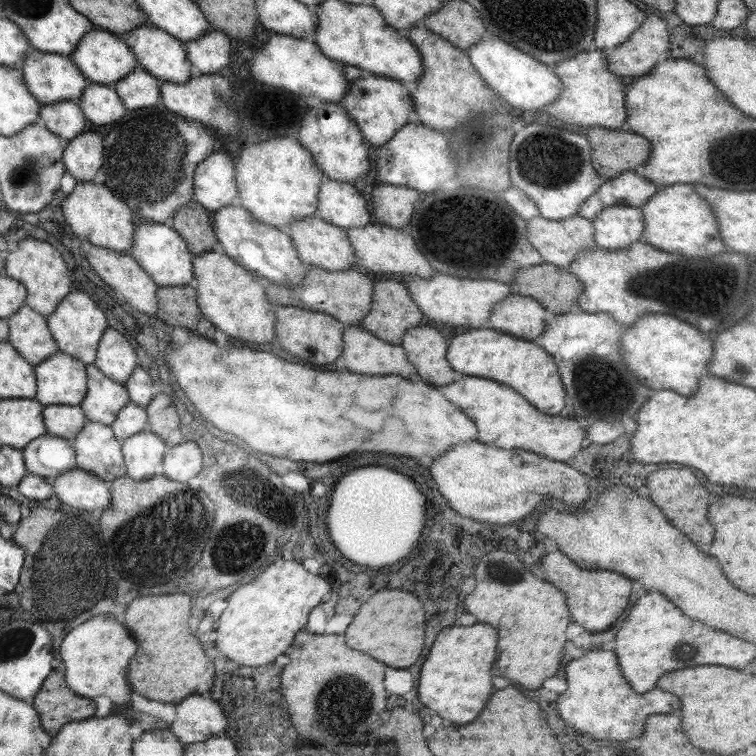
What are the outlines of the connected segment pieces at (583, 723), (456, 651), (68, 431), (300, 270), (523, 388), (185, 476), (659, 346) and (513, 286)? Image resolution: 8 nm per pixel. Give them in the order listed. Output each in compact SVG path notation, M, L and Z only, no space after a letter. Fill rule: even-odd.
M601 648L589 650L585 656L565 666L567 690L557 696L557 712L563 722L595 740L629 740L639 738L649 714L667 714L679 708L673 694L635 693L621 676L616 654Z
M489 624L443 628L419 670L417 698L441 718L455 724L471 722L485 706L491 694L491 664L495 660L497 632Z
M50 404L42 407L42 421L49 435L72 440L86 423L79 405Z
M239 204L222 206L210 214L216 239L231 260L255 276L290 288L297 286L306 275L309 266L302 263L293 248L292 240L285 229L269 226L255 220Z
M491 328L451 335L448 342L446 359L455 372L507 385L543 414L555 416L563 408L566 392L555 361L539 345Z
M193 442L176 444L161 459L162 475L180 483L186 482L201 470L201 455Z
M645 314L625 328L620 338L620 353L627 368L643 380L643 386L689 396L697 390L699 379L706 374L714 352L711 342L689 324L665 314Z
M544 263L514 271L514 277L509 282L510 294L528 296L535 299L545 310L553 314L569 313L576 309L578 296L583 292L584 284L569 270Z

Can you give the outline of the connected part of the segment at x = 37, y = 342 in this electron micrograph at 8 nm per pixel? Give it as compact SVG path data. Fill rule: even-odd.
M21 305L9 318L8 338L11 345L27 361L35 366L58 350L46 325L46 317Z

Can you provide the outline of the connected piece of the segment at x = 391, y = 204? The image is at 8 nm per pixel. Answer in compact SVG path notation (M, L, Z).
M375 183L371 192L375 224L391 228L405 226L413 214L417 198L419 194L411 188Z

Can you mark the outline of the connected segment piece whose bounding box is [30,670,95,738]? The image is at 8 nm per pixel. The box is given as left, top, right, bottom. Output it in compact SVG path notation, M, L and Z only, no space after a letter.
M53 670L53 672L43 680L43 685L39 688L39 692L30 700L30 703L40 716L41 730L50 738L51 736L55 736L55 732L59 732L59 728L64 726L64 724L93 717L95 712L94 700L79 698L77 694L73 694L64 682L64 674L57 672L57 670Z

